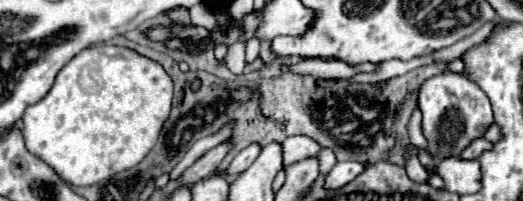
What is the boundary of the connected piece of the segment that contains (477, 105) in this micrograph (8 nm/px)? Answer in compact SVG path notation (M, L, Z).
M443 71L441 75L435 75L427 79L419 89L417 99L421 113L423 113L423 131L429 141L429 155L435 159L443 157L459 157L461 151L477 137L483 137L485 129L493 123L493 111L489 97L475 85L473 81L467 81L461 73Z

